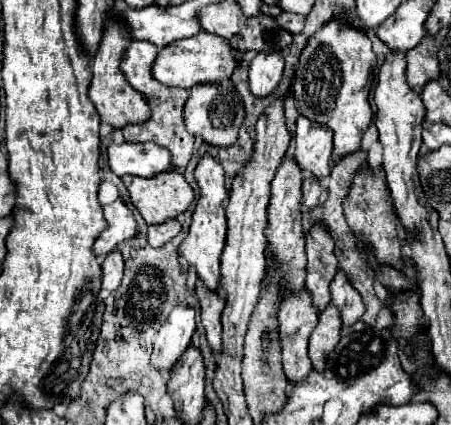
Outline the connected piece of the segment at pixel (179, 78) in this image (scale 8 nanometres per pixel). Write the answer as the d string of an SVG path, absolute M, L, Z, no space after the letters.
M197 33L187 39L179 39L169 43L157 53L157 59L153 63L153 77L165 85L165 87L181 87L181 89L191 89L197 83L219 83L219 81L229 81L233 69L237 67L237 61L231 55L229 43L225 43L221 37L213 33Z

